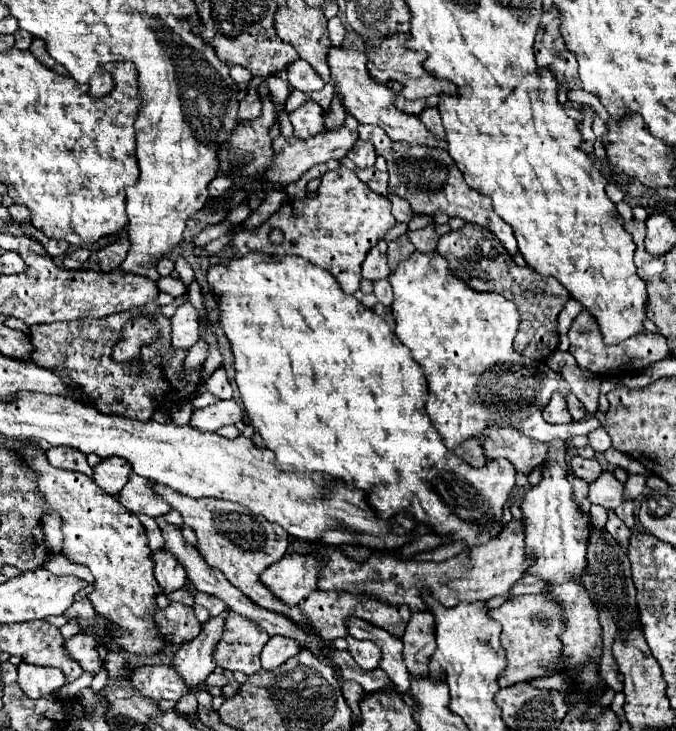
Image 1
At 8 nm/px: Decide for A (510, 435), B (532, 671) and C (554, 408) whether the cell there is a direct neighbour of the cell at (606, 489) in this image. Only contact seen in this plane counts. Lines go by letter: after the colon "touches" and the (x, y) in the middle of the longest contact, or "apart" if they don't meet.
A: apart
B: apart
C: apart

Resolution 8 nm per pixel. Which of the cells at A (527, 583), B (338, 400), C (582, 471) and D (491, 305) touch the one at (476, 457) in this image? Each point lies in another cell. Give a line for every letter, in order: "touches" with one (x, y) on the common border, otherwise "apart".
A: apart
B: touches (468, 463)
C: apart
D: touches (465, 441)

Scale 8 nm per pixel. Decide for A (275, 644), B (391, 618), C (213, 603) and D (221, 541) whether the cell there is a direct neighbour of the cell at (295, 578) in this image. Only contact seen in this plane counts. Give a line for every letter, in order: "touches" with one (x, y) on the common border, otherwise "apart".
A: apart
B: touches (307, 596)
C: apart
D: touches (269, 590)

